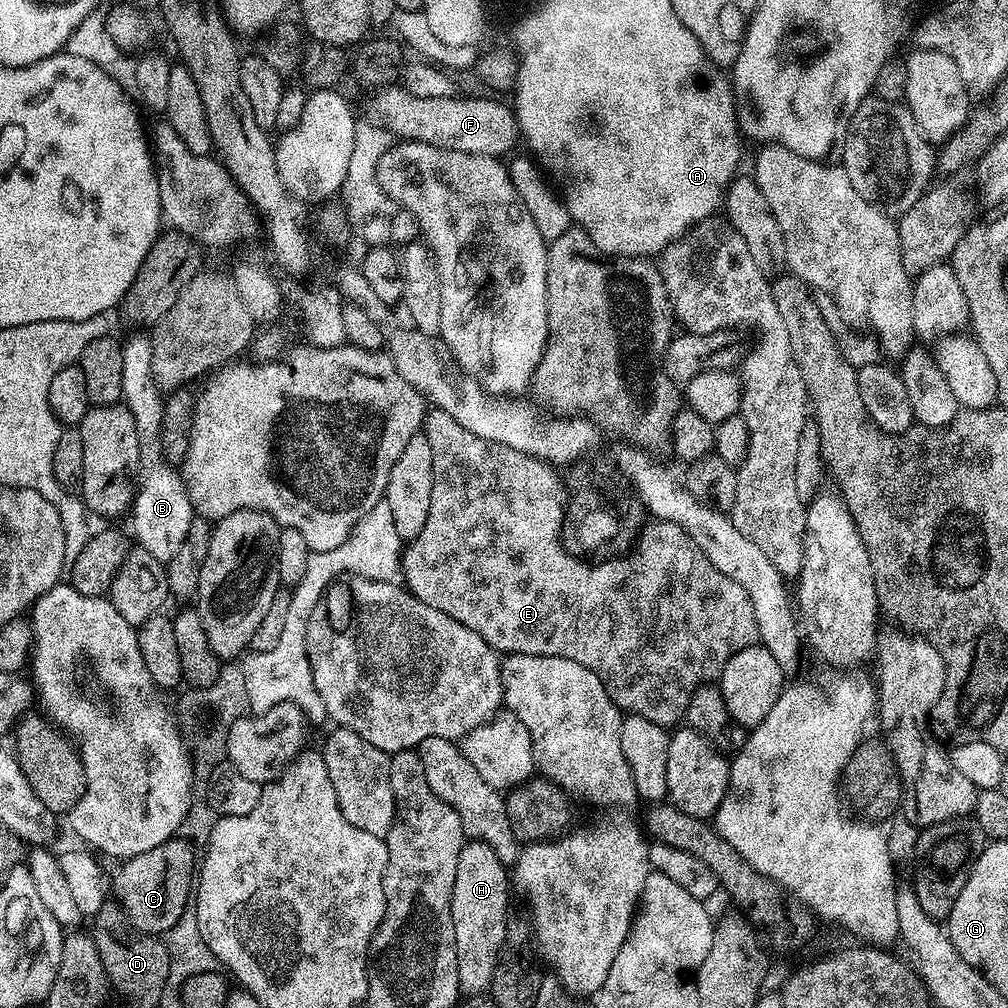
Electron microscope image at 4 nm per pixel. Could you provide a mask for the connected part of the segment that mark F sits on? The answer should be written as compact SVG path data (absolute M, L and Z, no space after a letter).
M402 86L382 88L373 91L371 96L367 115L372 123L404 140L417 140L439 148L453 148L466 154L497 158L507 157L507 152L522 140L515 111L500 100L463 94L446 98L418 98Z

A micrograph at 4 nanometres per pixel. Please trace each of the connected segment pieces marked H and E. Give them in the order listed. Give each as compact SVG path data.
M468 840L458 854L458 870L454 874L452 895L458 982L465 997L479 997L492 987L498 954L502 950L510 919L508 888L510 892L510 872L498 858L498 854L494 854L494 850L486 846L486 842Z
M432 408L425 415L422 430L430 438L430 451L434 454L434 490L430 490L430 514L426 514L426 526L422 526L422 534L415 536L403 549L403 583L407 591L426 602L426 606L434 606L434 610L450 614L454 622L470 626L470 630L474 630L474 634L478 634L482 642L490 645L497 654L570 658L598 674L606 694L610 694L621 713L641 716L658 726L671 729L684 720L686 706L690 706L694 690L698 690L702 684L719 681L729 658L738 654L738 650L751 648L759 641L758 622L754 622L754 606L750 606L746 590L742 590L742 586L738 586L734 578L726 578L726 574L722 574L722 570L718 570L718 566L714 566L710 558L706 558L706 554L698 550L698 546L692 541L690 534L682 530L682 526L674 526L665 520L645 523L634 547L627 554L616 554L611 558L601 559L604 560L601 564L587 564L584 561L587 559L569 550L562 539L566 528L566 505L570 496L566 488L564 492L564 484L556 473L559 471L556 471L553 465L543 460L535 460L534 457L522 454L510 446L478 438L478 434L470 434L470 430L462 430L462 426L458 426L458 422L454 422L454 418L446 414L446 410Z

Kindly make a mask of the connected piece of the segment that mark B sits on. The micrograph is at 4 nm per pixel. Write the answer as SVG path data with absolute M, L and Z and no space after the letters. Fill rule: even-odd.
M172 466L163 467L150 469L145 474L144 481L142 476L134 492L130 517L132 516L131 531L134 533L135 543L154 554L154 558L166 562L174 558L174 554L178 554L178 546L182 546L182 538L186 538L186 530L190 530L194 513L179 471Z

